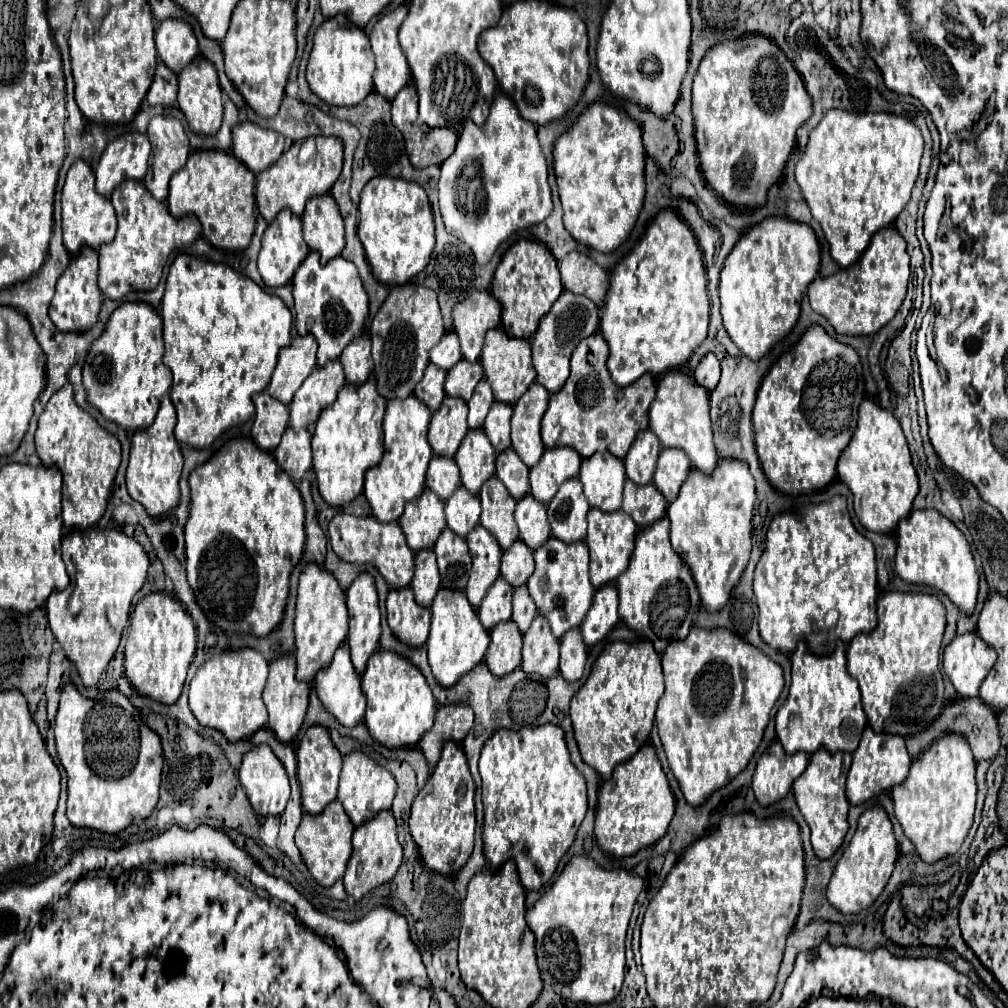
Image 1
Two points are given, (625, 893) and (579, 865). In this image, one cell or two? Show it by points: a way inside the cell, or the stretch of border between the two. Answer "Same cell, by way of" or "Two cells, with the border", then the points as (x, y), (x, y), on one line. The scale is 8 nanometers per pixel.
Same cell, by way of (624, 887)

